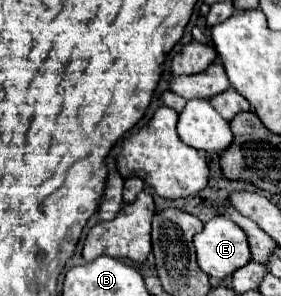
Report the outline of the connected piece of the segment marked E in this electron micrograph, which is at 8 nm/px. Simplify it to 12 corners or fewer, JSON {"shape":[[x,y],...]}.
{"shape":[[228,216],[194,236],[198,266],[226,278],[252,260],[248,238]]}

